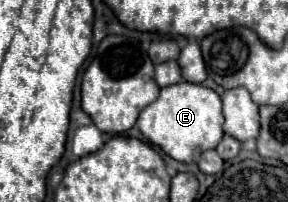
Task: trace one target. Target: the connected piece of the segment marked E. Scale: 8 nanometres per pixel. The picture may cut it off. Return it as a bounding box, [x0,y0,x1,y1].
[136,81,224,163]

